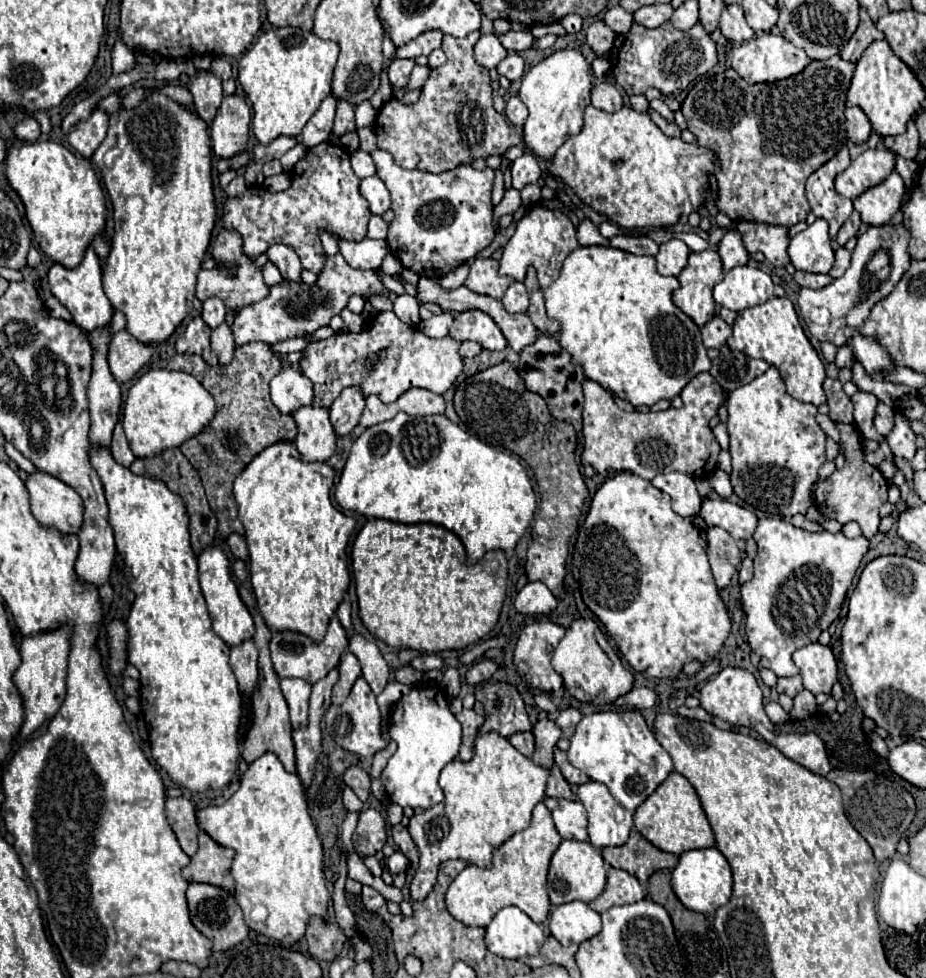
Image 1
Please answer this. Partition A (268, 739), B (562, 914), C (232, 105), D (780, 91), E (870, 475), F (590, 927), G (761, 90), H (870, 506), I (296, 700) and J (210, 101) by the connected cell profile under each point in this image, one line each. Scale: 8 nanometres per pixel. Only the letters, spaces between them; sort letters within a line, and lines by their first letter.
A
B F
C
D G
E H
I
J

